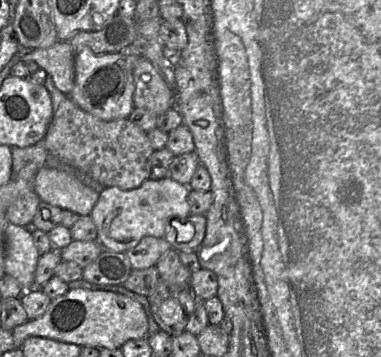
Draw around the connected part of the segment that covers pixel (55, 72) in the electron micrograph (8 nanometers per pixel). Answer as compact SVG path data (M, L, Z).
M60 40L48 48L19 47L17 51L20 61L35 61L65 95L69 95L74 87L75 54L69 42Z

